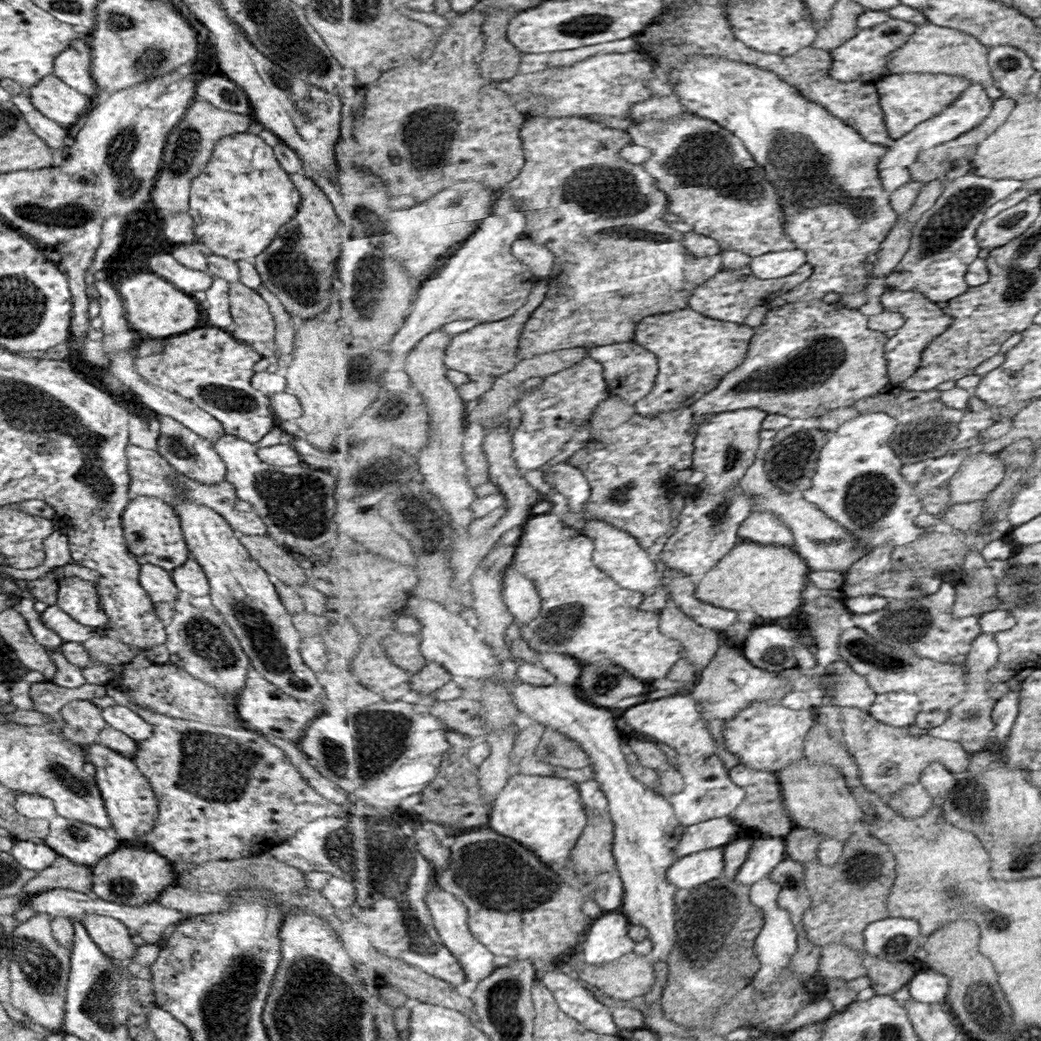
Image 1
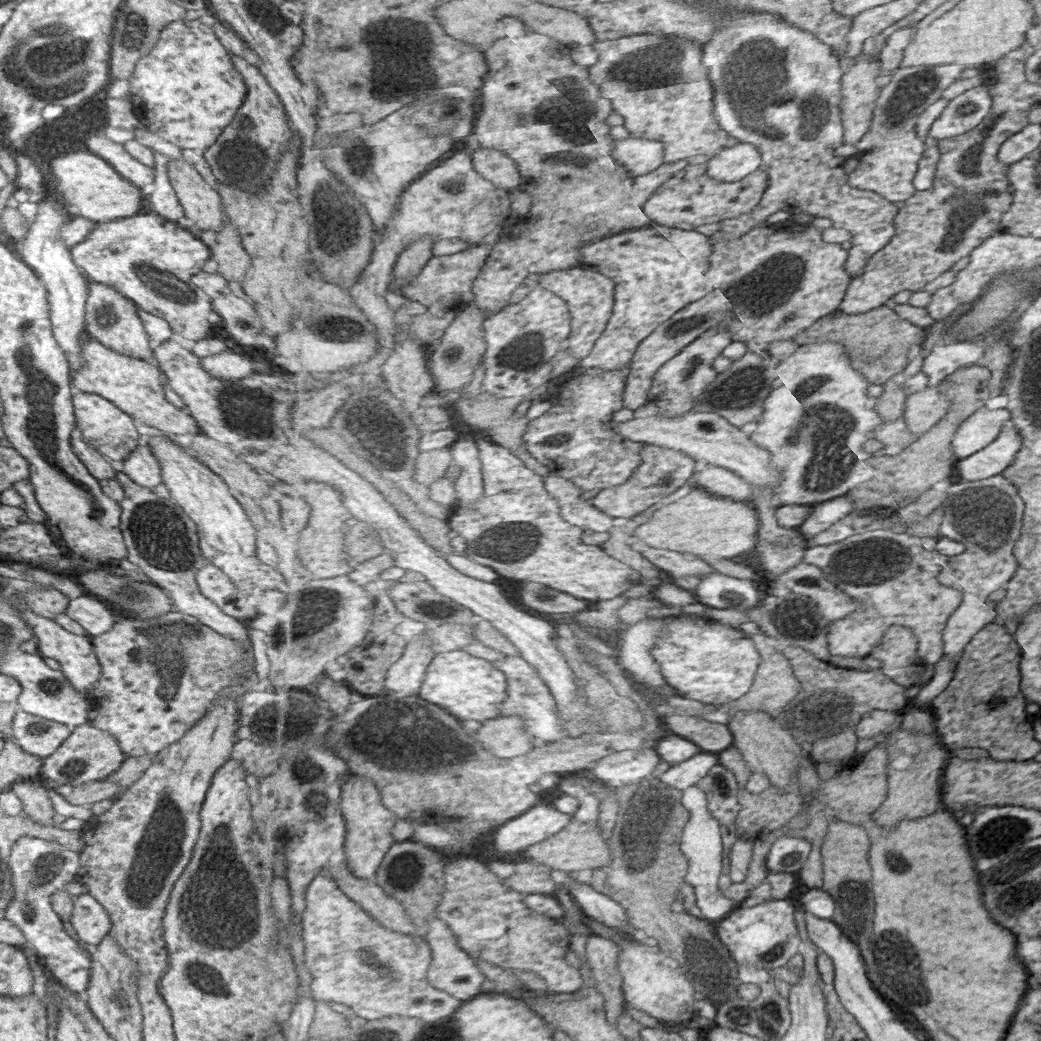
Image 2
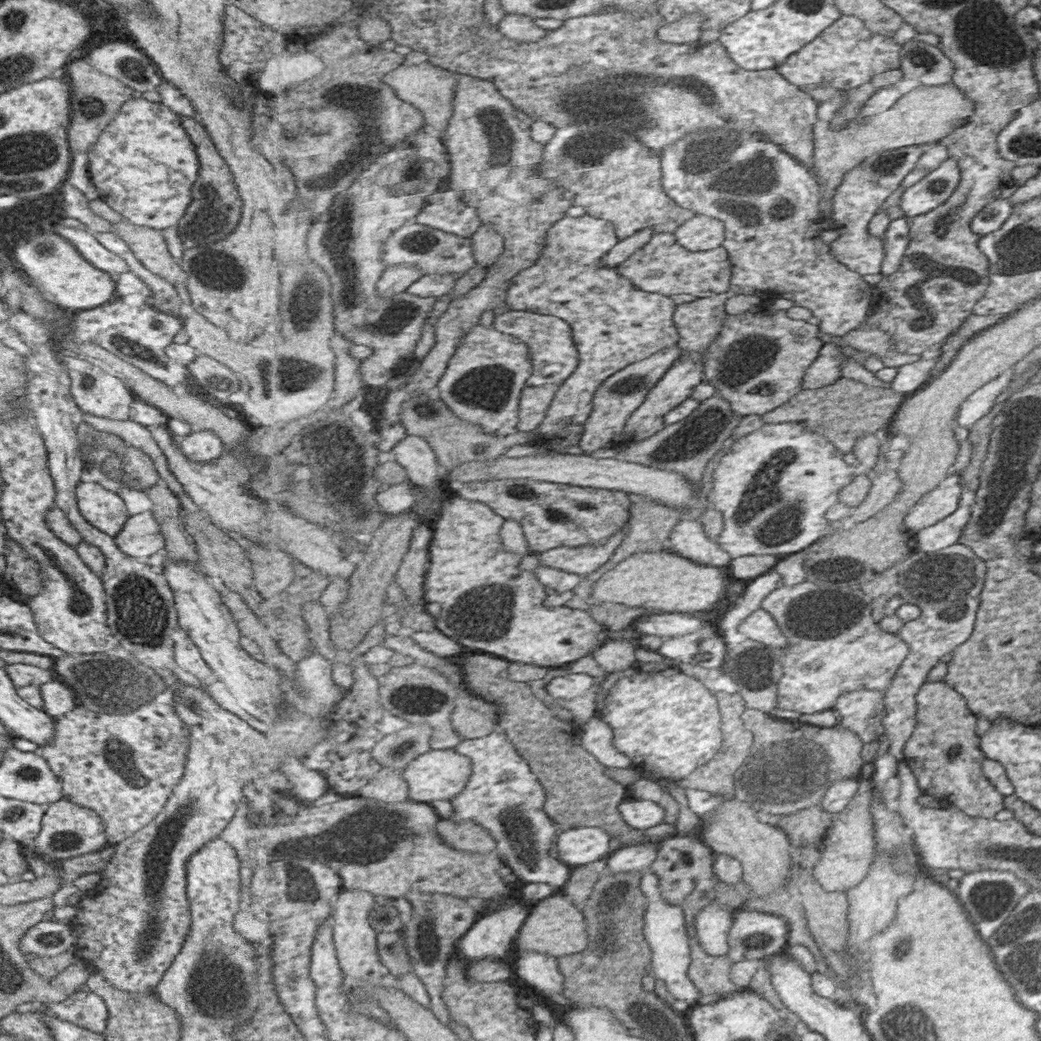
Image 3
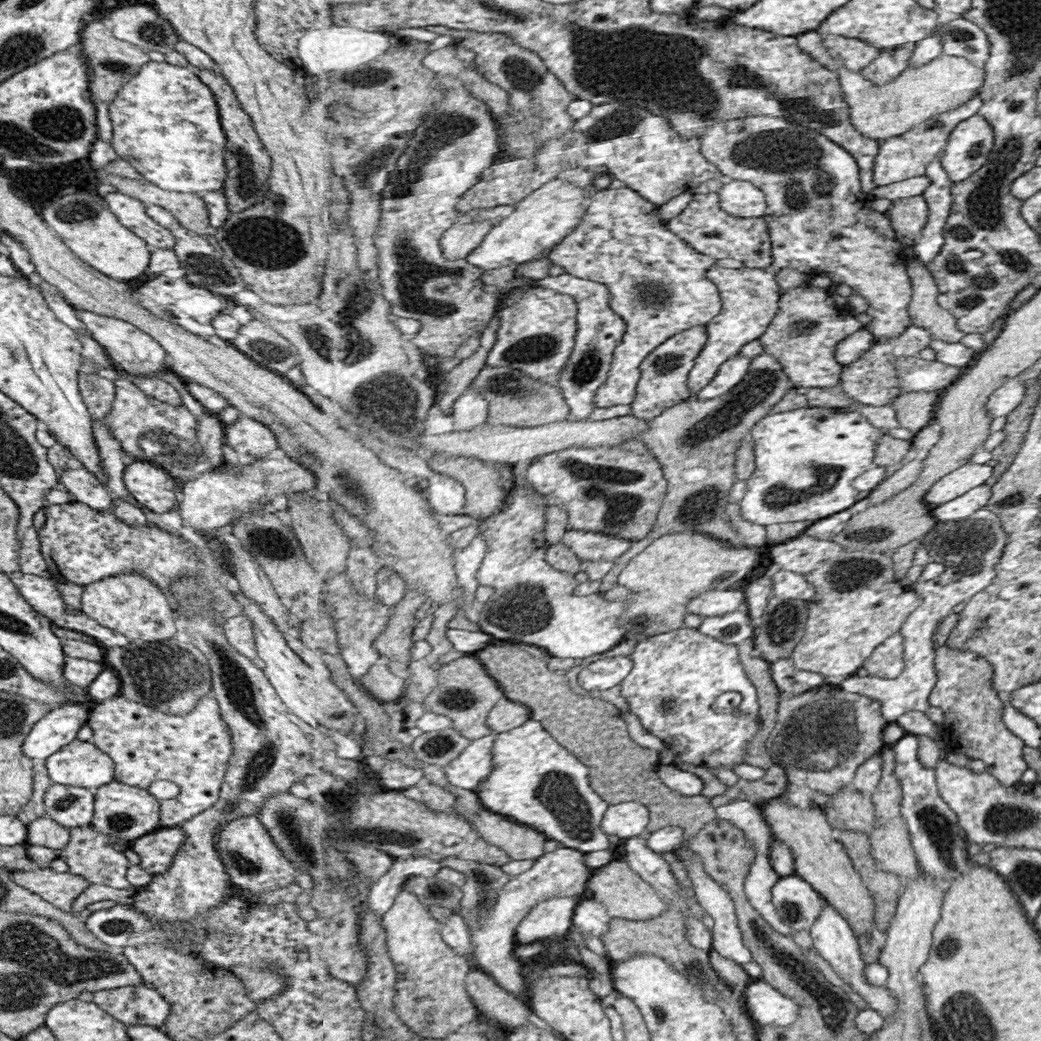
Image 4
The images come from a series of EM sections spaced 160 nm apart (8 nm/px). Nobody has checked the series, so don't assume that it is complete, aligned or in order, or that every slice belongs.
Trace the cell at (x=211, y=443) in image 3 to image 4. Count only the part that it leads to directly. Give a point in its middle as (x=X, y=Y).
(x=249, y=438)

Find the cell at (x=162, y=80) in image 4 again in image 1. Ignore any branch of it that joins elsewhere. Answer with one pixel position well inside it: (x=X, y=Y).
(x=240, y=201)

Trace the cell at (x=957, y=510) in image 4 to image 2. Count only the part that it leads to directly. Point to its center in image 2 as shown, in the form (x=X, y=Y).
(x=992, y=462)

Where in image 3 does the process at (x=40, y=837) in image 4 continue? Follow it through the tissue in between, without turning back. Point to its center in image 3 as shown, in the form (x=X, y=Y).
(x=6, y=857)

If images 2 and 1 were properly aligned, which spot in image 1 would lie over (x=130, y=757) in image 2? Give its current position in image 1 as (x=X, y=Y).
(x=186, y=870)

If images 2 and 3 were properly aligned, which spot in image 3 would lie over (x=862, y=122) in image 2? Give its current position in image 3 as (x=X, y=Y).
(x=827, y=203)

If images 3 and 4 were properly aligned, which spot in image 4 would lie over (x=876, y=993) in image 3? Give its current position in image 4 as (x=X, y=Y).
(x=929, y=976)

